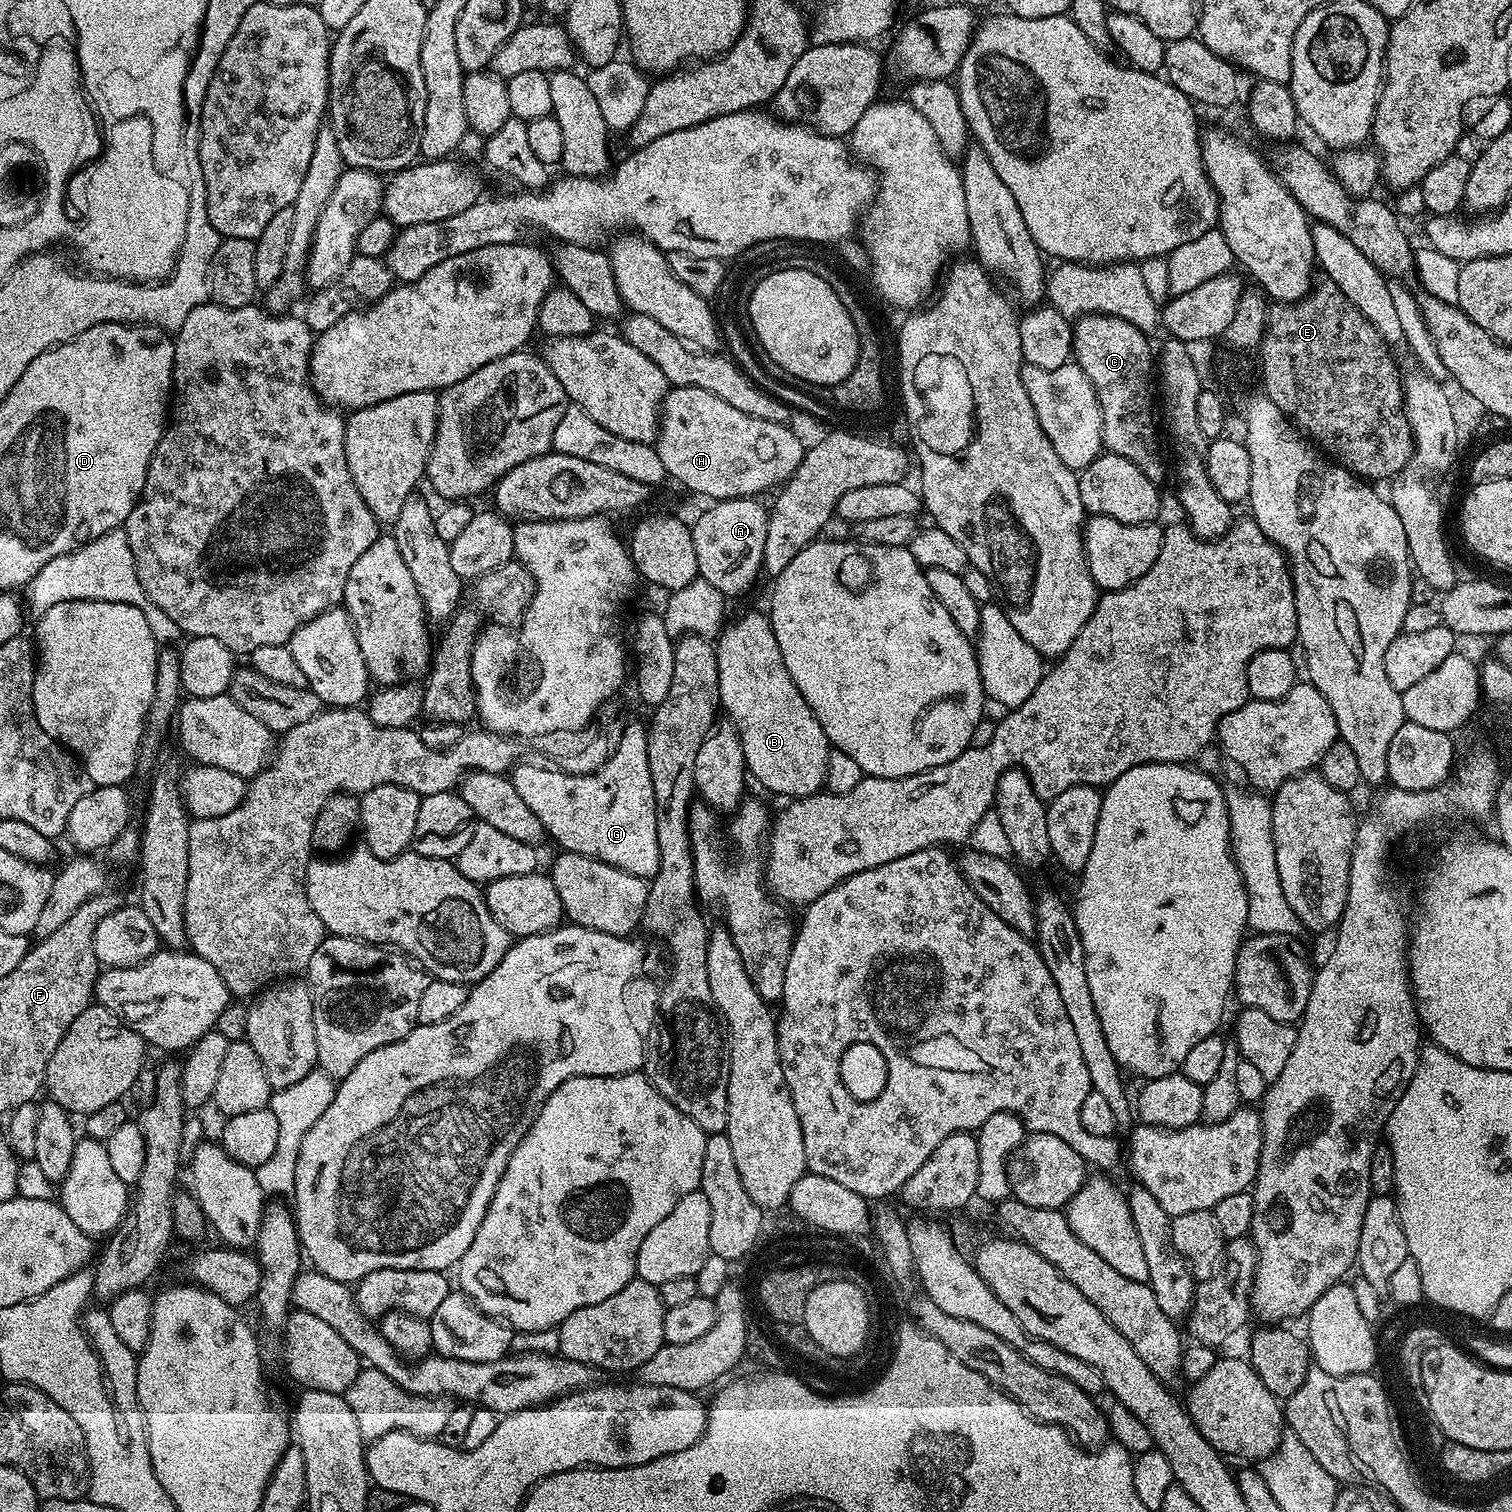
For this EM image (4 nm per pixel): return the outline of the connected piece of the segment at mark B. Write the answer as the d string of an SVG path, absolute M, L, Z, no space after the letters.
M748 612L733 624L725 623L715 646L720 706L742 742L744 767L751 779L762 782L769 793L788 796L784 798L816 795L828 779L830 745L782 662L771 619L765 613Z

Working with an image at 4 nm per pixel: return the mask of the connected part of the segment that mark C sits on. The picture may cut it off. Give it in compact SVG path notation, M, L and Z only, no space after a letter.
M1093 314L1091 316L1082 316L1075 321L1072 330L1072 355L1074 362L1081 370L1084 371L1086 376L1090 378L1098 400L1102 406L1102 438L1104 439L1104 448L1107 451L1118 454L1122 458L1126 458L1130 462L1134 462L1134 466L1138 466L1138 470L1142 470L1142 474L1146 474L1146 478L1150 478L1157 486L1163 485L1164 480L1164 456L1160 453L1160 436L1156 433L1156 420L1158 424L1158 408L1152 405L1152 388L1154 392L1154 344L1152 344L1149 337L1142 330L1138 330L1138 326L1134 326L1130 322L1126 322L1117 316L1102 316Z

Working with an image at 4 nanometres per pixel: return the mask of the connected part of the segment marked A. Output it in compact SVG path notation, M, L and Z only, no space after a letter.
M756 498L715 501L696 521L691 521L694 538L694 558L698 558L699 579L710 582L726 598L740 596L759 576L764 567L764 551L766 550L766 526L768 525L768 508L760 505Z

